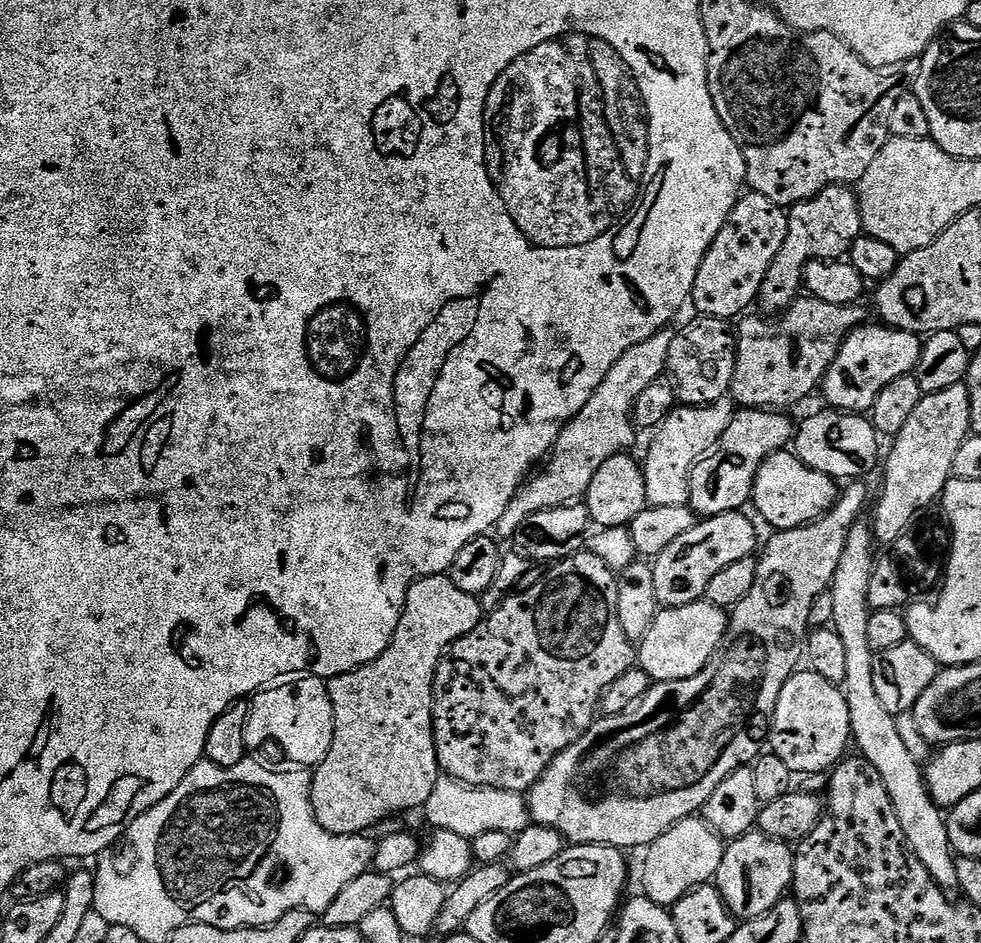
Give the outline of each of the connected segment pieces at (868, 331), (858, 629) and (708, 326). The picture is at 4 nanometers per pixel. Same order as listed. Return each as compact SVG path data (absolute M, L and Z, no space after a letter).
M869 323L855 328L844 340L827 374L824 376L822 393L833 409L857 414L871 413L874 402L894 378L902 378L915 373L920 361L922 340L915 332L890 328L883 323Z
M867 519L857 520L846 538L846 550L842 550L842 558L838 570L834 570L834 578L830 591L834 598L834 618L831 627L841 638L846 650L846 676L843 682L846 706L850 706L850 726L852 740L858 747L859 755L882 774L882 786L886 786L886 794L894 806L894 814L898 814L898 822L902 825L902 834L906 834L906 842L914 854L918 854L918 862L930 870L930 878L938 882L945 892L952 894L958 889L958 870L948 833L948 822L945 813L932 801L928 792L928 781L921 761L902 742L902 734L898 734L896 717L886 710L885 704L878 698L874 687L874 662L876 653L870 650L869 623L870 614L870 578L876 569L878 553L874 543L872 525Z
M713 316L695 319L676 332L668 355L667 371L676 385L679 403L684 406L713 404L725 399L731 393L736 370L736 332L733 325Z

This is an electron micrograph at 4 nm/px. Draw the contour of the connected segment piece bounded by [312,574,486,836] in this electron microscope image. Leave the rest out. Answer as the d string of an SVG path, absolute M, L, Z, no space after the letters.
M447 575L419 577L413 580L408 588L408 601L404 604L404 613L398 622L398 630L394 634L389 648L373 664L363 664L361 668L356 668L353 672L333 676L327 681L330 702L333 703L333 744L330 746L325 760L317 765L312 772L312 805L314 806L314 818L318 818L318 822L330 834L359 836L371 833L373 831L371 828L375 824L380 824L383 820L398 815L399 812L408 812L411 808L423 809L430 794L434 794L434 786L442 778L440 763L436 757L434 734L432 733L432 701L436 690L436 671L452 644L458 642L466 634L473 632L480 621L485 619L485 616L486 609L483 603L477 597L466 594L466 590L458 590L458 586L454 586L454 582Z

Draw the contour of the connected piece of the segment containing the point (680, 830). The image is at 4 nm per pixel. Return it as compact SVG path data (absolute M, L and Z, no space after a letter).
M689 818L675 824L670 831L648 845L644 860L643 895L656 904L671 906L704 884L715 881L718 866L722 866L725 841L712 831L703 819Z

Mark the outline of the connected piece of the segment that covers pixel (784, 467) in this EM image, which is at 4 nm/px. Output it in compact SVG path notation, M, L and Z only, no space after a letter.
M785 450L774 453L773 456L766 458L762 462L754 482L751 503L753 505L756 504L757 513L755 512L755 515L757 517L760 515L772 527L772 530L776 532L789 532L795 528L807 528L815 520L821 520L835 506L840 498L840 493L841 489L838 487L837 481L833 480L832 477L803 464L795 451Z

